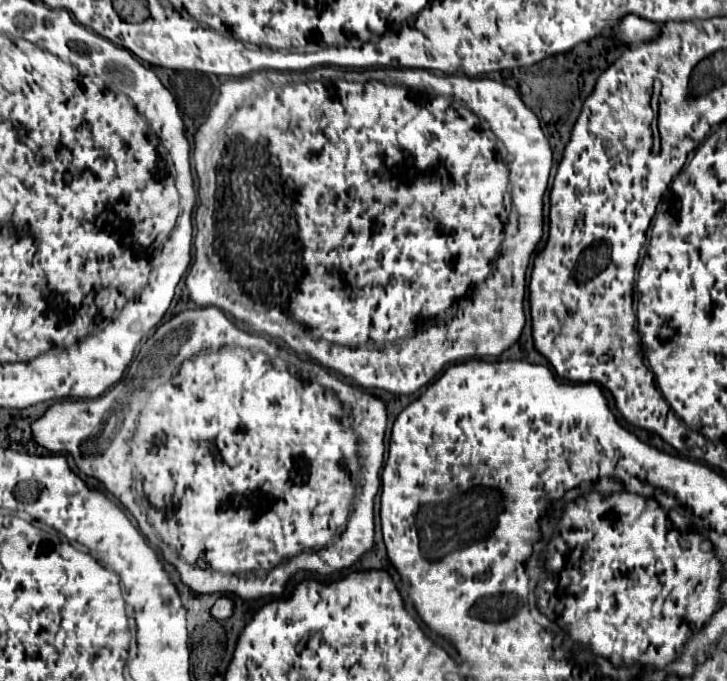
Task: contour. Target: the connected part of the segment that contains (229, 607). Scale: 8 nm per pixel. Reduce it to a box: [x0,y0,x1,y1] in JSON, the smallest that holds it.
[212,595,234,619]

